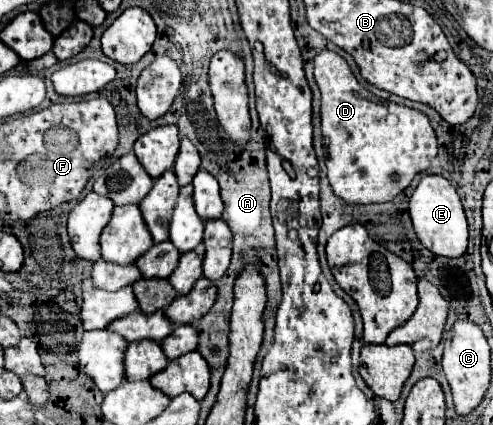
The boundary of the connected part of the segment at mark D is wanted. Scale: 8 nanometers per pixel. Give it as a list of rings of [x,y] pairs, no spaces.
[[[320,52],[314,58],[314,76],[322,92],[322,134],[328,140],[328,180],[338,198],[346,204],[378,204],[390,202],[400,192],[404,192],[416,174],[430,168],[436,156],[436,136],[430,120],[412,108],[394,102],[372,102],[372,94],[354,78],[348,62],[334,52]]]

